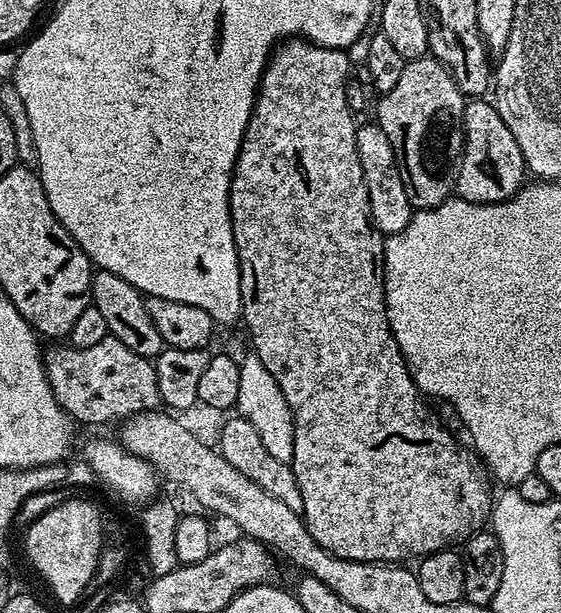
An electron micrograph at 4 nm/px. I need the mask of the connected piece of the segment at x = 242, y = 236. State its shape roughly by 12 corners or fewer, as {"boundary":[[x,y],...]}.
{"boundary":[[272,50],[242,325],[310,535],[408,563],[494,509],[390,331],[348,56]]}

